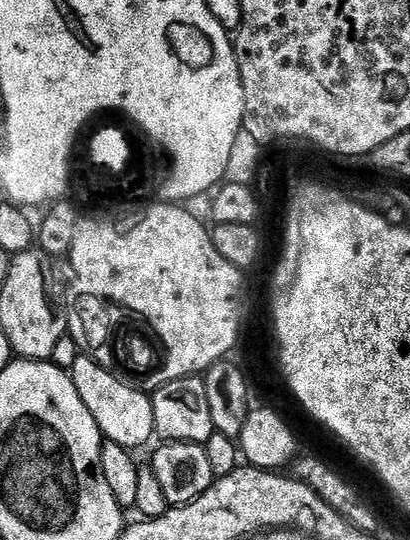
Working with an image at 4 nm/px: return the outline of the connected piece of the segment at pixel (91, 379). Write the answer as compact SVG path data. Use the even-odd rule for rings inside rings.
M80 353L77 361L73 361L69 374L73 385L77 385L77 393L81 393L81 401L85 401L85 409L93 413L93 421L97 421L106 442L136 449L135 447L143 447L153 439L153 405L148 392L125 385L125 381L113 377L113 373L109 373L86 353Z

